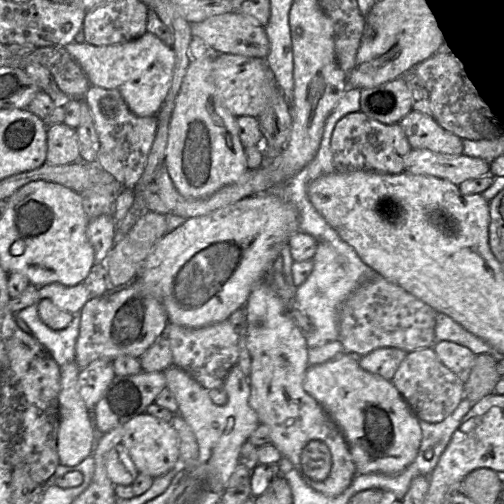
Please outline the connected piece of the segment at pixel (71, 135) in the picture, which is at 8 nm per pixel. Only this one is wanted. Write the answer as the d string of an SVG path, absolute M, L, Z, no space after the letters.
M64 123L48 126L46 163L66 165L80 160L76 129Z

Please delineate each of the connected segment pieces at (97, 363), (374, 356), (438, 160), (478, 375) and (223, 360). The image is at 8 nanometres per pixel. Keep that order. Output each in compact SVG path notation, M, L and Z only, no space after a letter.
M97 359L81 369L78 389L89 411L94 410L115 376L111 359Z
M381 347L358 357L358 363L364 370L391 380L407 352L396 347Z
M412 148L405 160L405 171L437 176L460 185L469 178L486 175L490 163L465 153L444 154L426 148Z
M490 354L476 356L470 376L464 384L464 397L475 403L494 392L500 379L497 363L498 361Z
M227 320L201 328L189 328L172 323L166 326L174 365L187 372L207 390L221 388L239 357L239 334Z

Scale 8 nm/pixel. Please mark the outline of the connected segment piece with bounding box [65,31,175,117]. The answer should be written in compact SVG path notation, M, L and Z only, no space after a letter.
M147 31L135 40L109 46L72 42L65 49L85 72L91 86L117 89L136 116L150 117L159 112L172 82L175 52L156 35Z

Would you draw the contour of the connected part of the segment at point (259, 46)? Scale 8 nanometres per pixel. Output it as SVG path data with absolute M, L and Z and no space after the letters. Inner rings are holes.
M237 12L191 23L193 37L204 40L211 52L266 58L270 42L263 25Z

